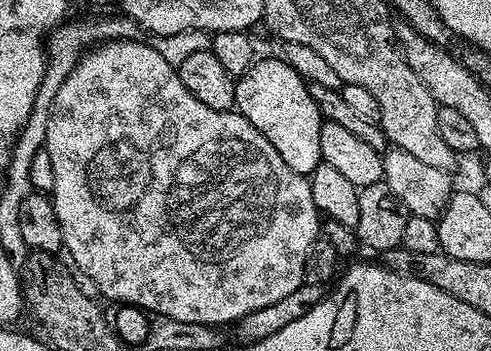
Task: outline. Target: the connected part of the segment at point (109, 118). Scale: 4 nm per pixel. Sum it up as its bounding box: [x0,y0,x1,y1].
[42,39,322,327]

